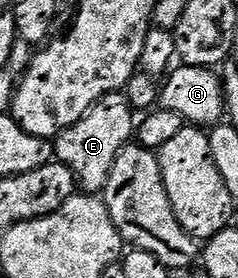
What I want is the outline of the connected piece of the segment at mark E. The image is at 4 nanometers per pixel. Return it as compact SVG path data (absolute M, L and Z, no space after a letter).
M125 92L109 93L82 116L80 123L68 127L53 138L54 157L57 164L67 165L73 171L77 184L81 188L83 185L87 194L98 195L105 190L120 151L124 151L135 137L136 110L130 106Z

